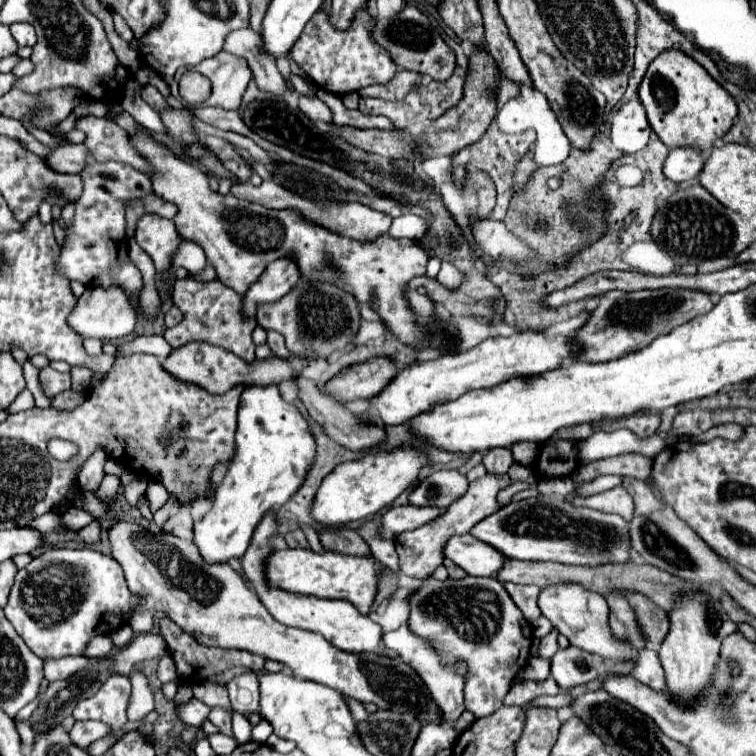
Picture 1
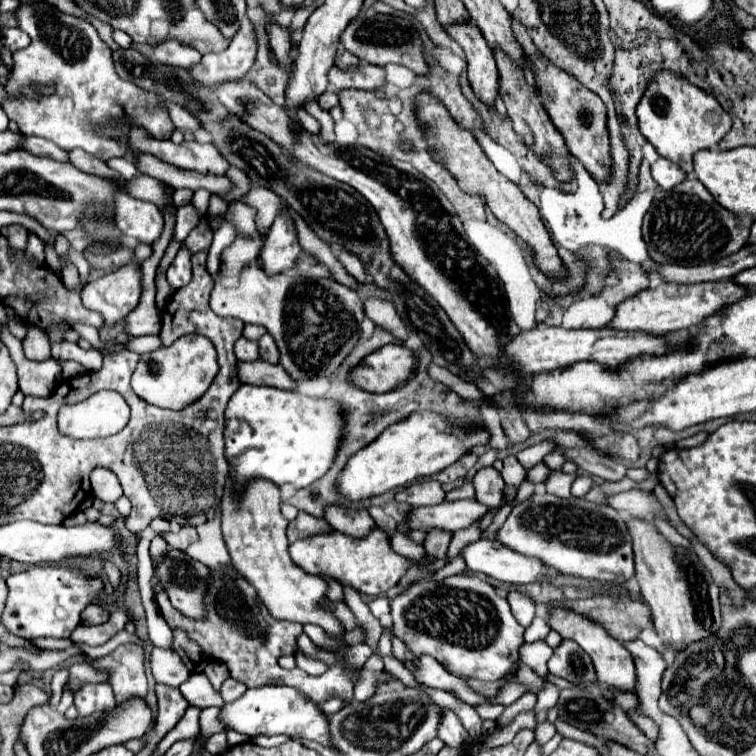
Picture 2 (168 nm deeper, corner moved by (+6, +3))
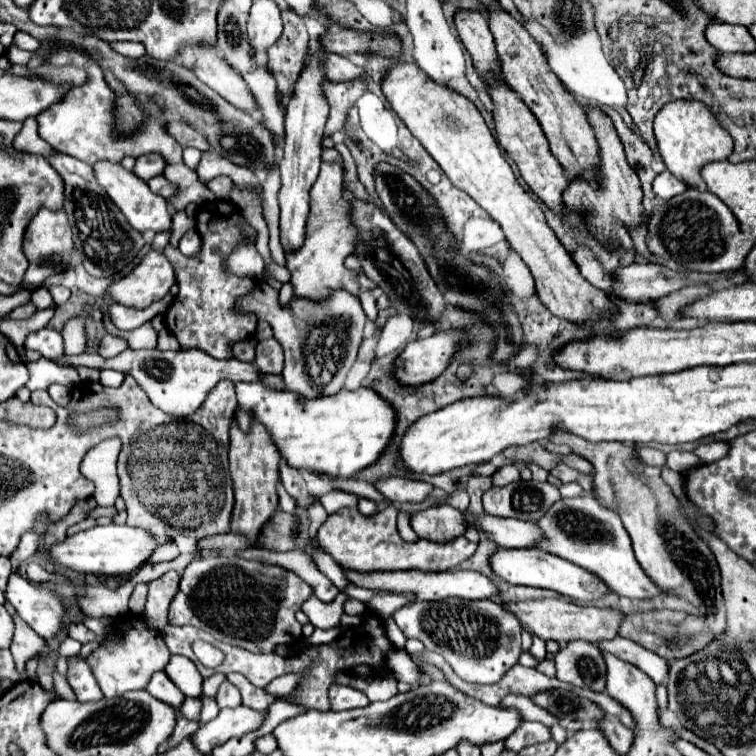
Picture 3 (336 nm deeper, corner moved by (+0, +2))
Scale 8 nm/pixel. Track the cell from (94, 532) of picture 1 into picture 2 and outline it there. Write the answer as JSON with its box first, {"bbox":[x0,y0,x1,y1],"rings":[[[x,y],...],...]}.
{"bbox":[100,558,120,588],"rings":[[[100,558],[100,560],[102,560],[102,564],[104,564],[104,570],[106,570],[106,574],[108,574],[110,584],[112,584],[114,588],[118,588],[118,584],[120,584],[120,570],[114,566],[114,562],[110,562],[110,560],[106,560],[106,558]]]}

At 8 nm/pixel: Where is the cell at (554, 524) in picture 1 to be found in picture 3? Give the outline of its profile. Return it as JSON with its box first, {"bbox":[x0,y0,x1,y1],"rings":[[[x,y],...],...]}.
{"bbox":[538,495,664,599],"rings":[[[592,495],[584,499],[562,499],[562,503],[550,507],[548,515],[544,515],[538,525],[544,531],[544,543],[540,543],[540,549],[552,551],[562,559],[568,559],[592,571],[614,593],[630,599],[652,599],[664,595],[664,591],[644,573],[644,569],[636,561],[620,517],[614,511],[600,507],[600,503],[596,503]]]}

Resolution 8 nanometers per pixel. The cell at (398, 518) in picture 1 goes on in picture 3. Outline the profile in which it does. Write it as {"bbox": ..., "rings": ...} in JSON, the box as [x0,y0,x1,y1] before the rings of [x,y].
{"bbox":[466,513,544,549],"rings":[[[466,513],[468,525],[480,525],[484,533],[496,541],[504,549],[530,549],[536,547],[538,541],[544,537],[542,529],[536,523],[520,521],[520,519],[492,519],[492,515],[482,515],[474,519]]]}

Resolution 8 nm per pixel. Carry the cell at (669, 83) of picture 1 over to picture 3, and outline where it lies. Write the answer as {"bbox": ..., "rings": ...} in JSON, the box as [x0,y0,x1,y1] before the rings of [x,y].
{"bbox":[654,101,734,191],"rings":[[[688,101],[668,103],[656,115],[654,135],[668,171],[676,179],[698,191],[706,191],[706,183],[700,175],[702,167],[712,161],[726,161],[734,149],[732,137],[720,127],[720,123],[716,123],[712,111],[708,111],[708,107],[702,107],[702,103],[688,103]]]}

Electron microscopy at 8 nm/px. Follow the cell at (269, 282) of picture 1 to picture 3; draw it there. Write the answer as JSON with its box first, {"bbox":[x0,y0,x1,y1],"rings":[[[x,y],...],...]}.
{"bbox":[278,53,328,251],"rings":[[[320,53],[308,55],[308,67],[302,71],[292,101],[286,105],[286,143],[284,143],[284,157],[278,163],[282,173],[282,189],[280,189],[280,243],[284,251],[292,251],[304,243],[306,219],[308,219],[308,193],[314,185],[320,169],[320,155],[322,155],[322,135],[324,125],[328,119],[328,103],[322,95],[324,83],[324,69],[320,63]]]}

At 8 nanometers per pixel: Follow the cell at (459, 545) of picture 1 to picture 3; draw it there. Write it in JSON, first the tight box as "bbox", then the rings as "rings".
{"bbox":[492,549,610,601],"rings":[[[498,549],[492,555],[492,569],[498,577],[512,585],[530,585],[530,587],[542,587],[542,589],[552,589],[564,597],[570,599],[580,599],[580,601],[596,601],[602,599],[610,593],[608,585],[598,579],[594,573],[584,571],[582,567],[560,559],[554,553],[540,551],[540,549]]]}

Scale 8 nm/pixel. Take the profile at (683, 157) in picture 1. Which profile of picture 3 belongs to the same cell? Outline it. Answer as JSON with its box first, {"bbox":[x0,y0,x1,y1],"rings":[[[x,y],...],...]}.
{"bbox":[654,171,686,201],"rings":[[[664,171],[654,179],[654,193],[656,193],[656,197],[660,197],[664,201],[672,199],[674,195],[684,193],[684,189],[686,189],[684,183],[680,183],[670,171]]]}

